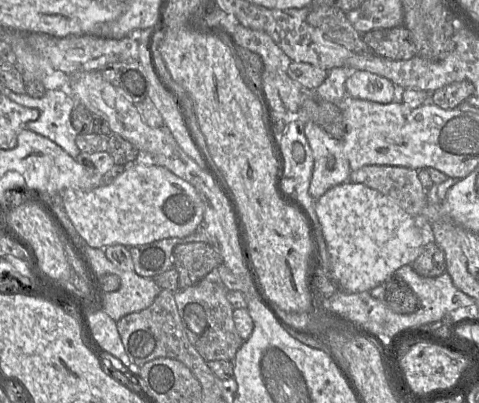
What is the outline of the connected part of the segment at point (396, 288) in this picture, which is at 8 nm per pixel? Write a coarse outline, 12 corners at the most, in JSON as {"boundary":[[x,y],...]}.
{"boundary":[[394,272],[384,282],[385,302],[396,313],[420,307],[412,288]]}

